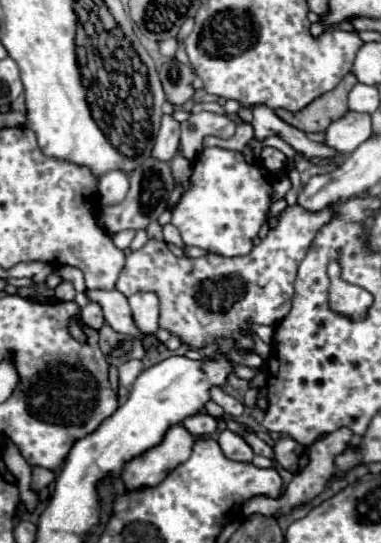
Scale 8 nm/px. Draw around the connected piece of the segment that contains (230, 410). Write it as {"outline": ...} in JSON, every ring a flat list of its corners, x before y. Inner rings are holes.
{"outline":[[213,388,211,390,211,400,213,402,217,402,223,410,225,410,225,414,227,416,241,416,243,414,243,410,245,410,245,406,239,402,239,400,235,400,235,398,231,398,229,394,225,394,221,388]]}

